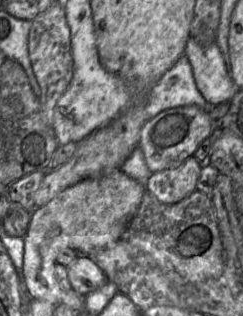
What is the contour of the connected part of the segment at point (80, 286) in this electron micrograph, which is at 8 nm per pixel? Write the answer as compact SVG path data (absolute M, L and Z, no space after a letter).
M80 255L66 267L72 289L84 296L108 281L104 271L87 255Z

